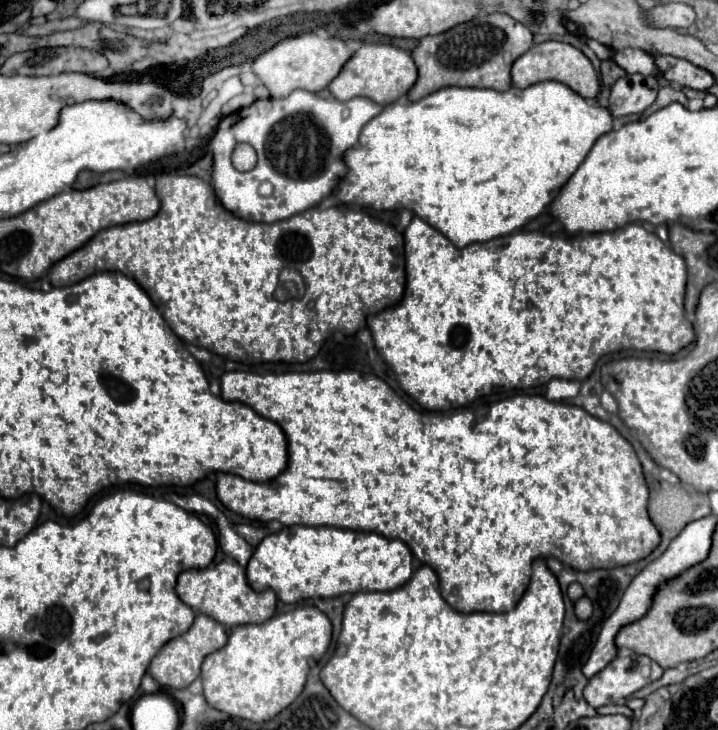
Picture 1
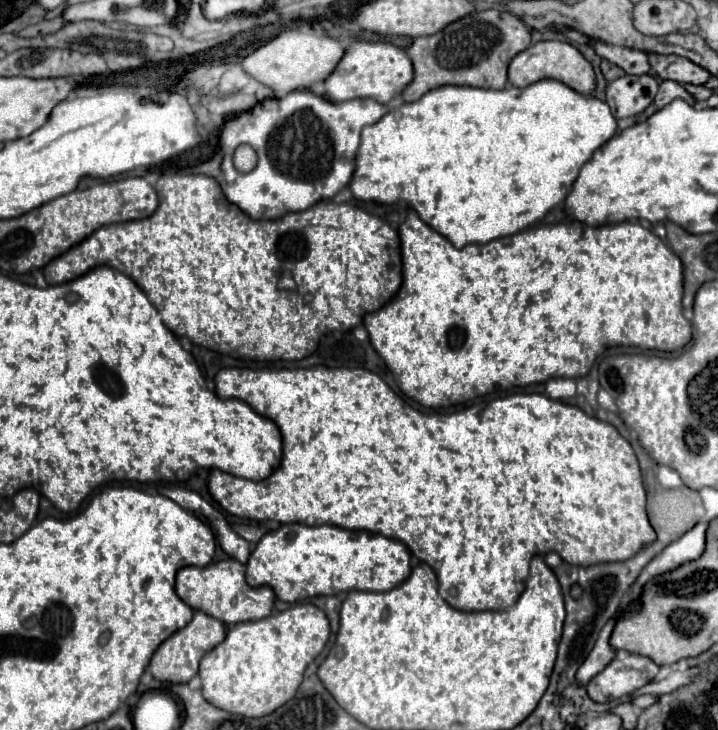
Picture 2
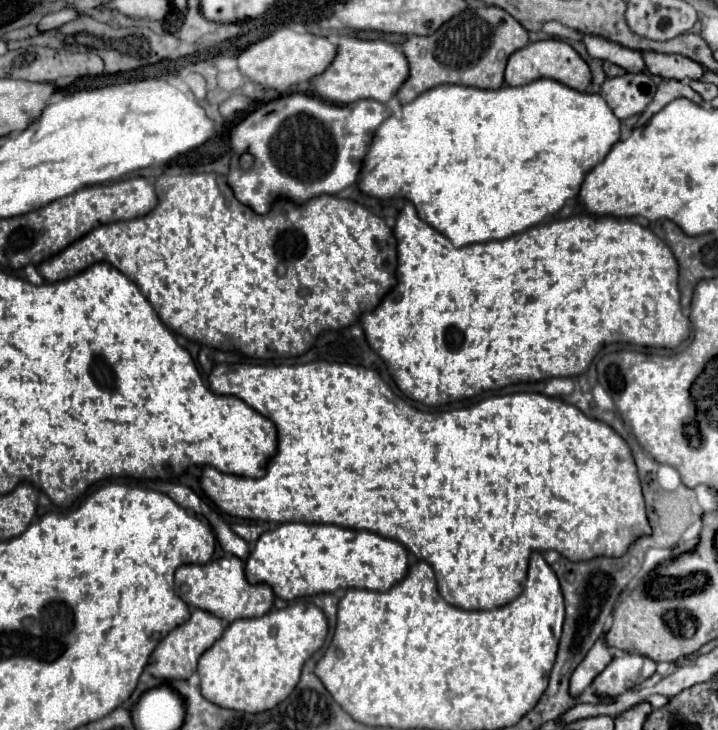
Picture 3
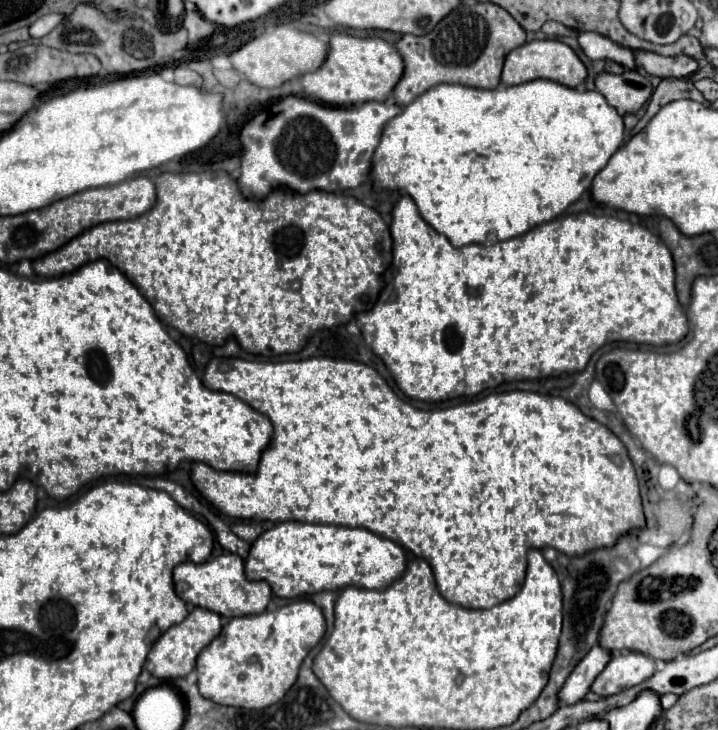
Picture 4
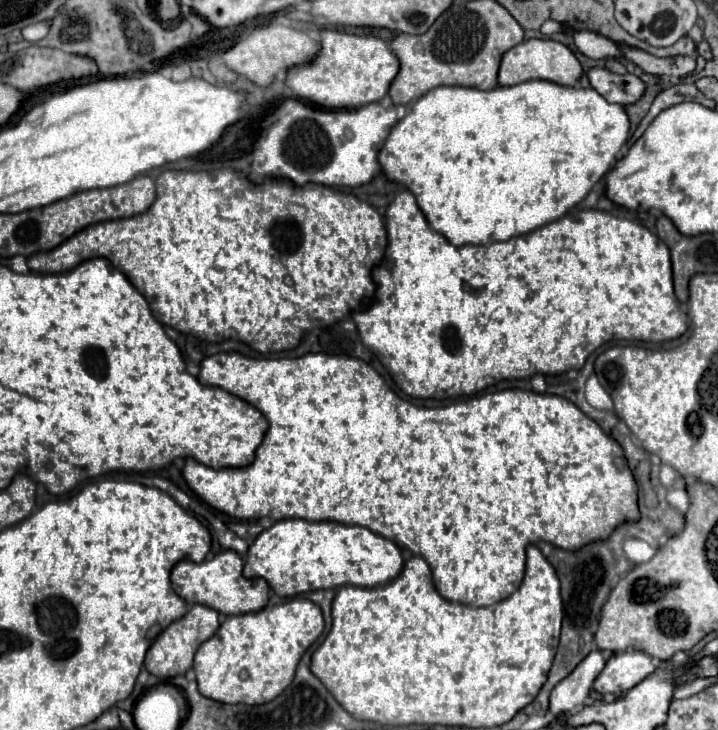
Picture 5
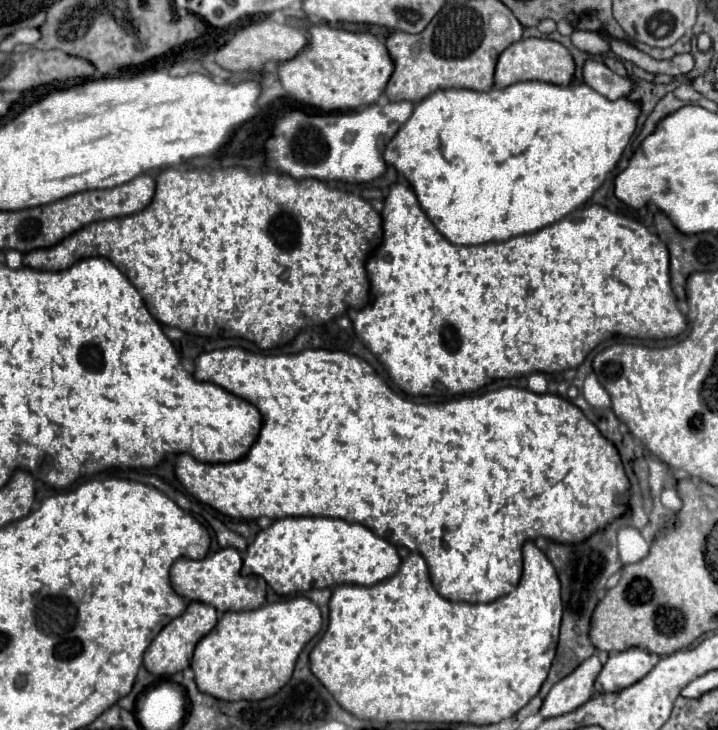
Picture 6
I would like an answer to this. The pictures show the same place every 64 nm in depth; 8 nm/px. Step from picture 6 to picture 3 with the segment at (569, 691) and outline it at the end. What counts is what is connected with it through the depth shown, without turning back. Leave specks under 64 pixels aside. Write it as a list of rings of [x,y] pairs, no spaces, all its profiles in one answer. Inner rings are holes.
[[[600,636],[596,640],[596,644],[592,646],[592,650],[582,660],[582,664],[574,670],[574,674],[570,678],[570,694],[572,696],[582,694],[590,686],[590,682],[610,664],[612,658],[614,658],[612,650],[604,644],[604,636]]]

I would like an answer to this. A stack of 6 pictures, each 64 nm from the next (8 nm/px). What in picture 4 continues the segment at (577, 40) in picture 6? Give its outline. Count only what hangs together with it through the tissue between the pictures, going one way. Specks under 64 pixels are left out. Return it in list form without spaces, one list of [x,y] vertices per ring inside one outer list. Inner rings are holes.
[[[580,32],[578,36],[578,44],[582,46],[584,54],[590,60],[612,60],[616,64],[622,64],[628,70],[636,70],[636,58],[634,52],[630,48],[624,48],[612,40],[608,40],[606,36],[600,36],[596,32]]]

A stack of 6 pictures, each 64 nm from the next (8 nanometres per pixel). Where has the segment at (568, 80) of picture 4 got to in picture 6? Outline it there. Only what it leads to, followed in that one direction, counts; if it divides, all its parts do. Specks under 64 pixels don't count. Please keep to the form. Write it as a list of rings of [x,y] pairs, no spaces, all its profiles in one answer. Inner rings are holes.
[[[526,38],[512,44],[500,54],[498,64],[496,64],[496,74],[494,74],[494,86],[506,88],[508,84],[516,84],[524,80],[542,80],[550,84],[568,86],[574,74],[576,74],[576,64],[566,46],[548,38]]]

